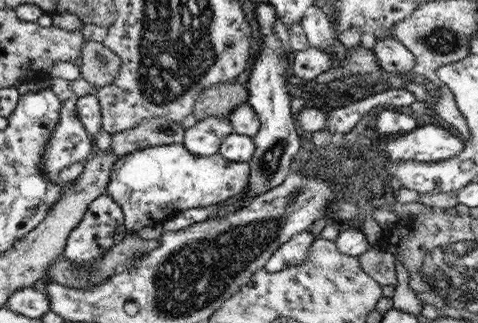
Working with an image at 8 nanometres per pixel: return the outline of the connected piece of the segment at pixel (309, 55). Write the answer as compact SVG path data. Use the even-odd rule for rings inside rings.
M304 49L291 58L291 73L304 80L314 80L318 74L335 66L335 58L324 49Z

